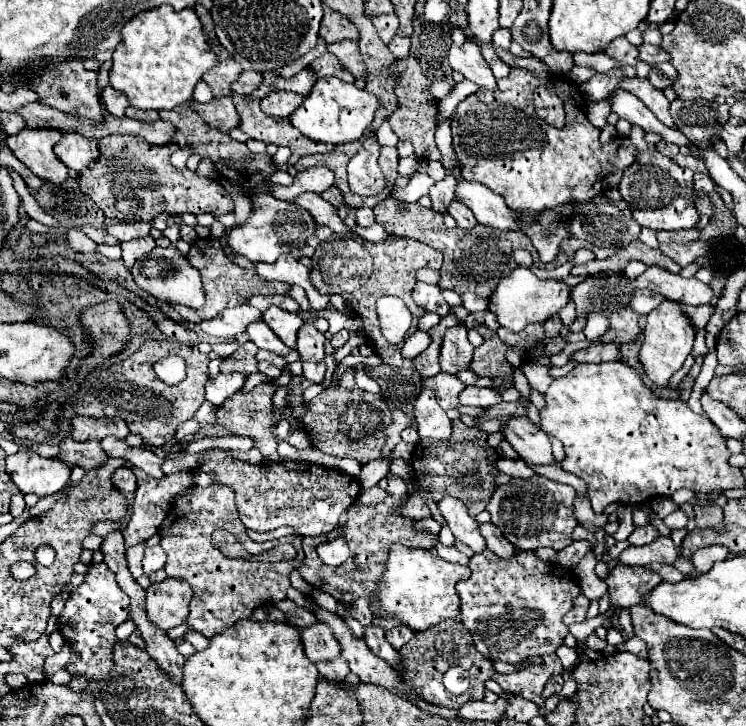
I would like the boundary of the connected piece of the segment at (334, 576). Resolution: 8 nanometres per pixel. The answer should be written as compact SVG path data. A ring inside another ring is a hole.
M386 495L386 499L378 505L352 505L348 509L348 521L346 527L342 529L342 537L346 537L348 545L350 545L350 557L338 565L338 567L330 567L326 563L320 561L316 547L320 543L324 543L326 539L336 537L336 531L340 531L340 527L336 527L332 533L326 533L324 537L302 537L302 549L306 553L304 563L300 565L300 575L302 579L312 585L318 587L326 593L330 593L338 603L346 603L346 605L354 605L354 601L358 599L366 599L370 603L370 611L378 617L380 609L376 609L376 581L374 581L374 571L384 571L384 563L388 561L388 549L394 543L402 543L402 545L410 545L410 547L424 547L424 549L434 549L438 543L438 535L432 535L428 531L416 531L414 529L414 519L402 517L400 515L400 507L406 503L406 495L404 497L394 497L394 495Z

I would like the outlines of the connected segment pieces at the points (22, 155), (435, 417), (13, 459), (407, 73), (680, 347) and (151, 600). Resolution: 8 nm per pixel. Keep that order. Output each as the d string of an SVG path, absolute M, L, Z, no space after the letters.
M22 129L6 139L10 151L38 177L50 183L62 183L68 167L54 155L54 145L64 135L56 129Z
M424 387L414 403L414 421L418 427L420 439L444 441L452 433L452 423L444 409L440 409L432 389Z
M32 449L6 457L6 471L20 493L34 493L38 497L60 493L70 479L70 465L60 459L40 457Z
M414 57L398 59L396 65L390 69L396 73L396 97L398 97L398 109L392 117L388 117L388 123L392 125L392 131L400 141L410 141L414 145L414 153L418 159L434 159L440 161L442 155L434 143L434 131L436 131L436 115L438 115L438 101L430 93L432 79L426 77Z
M666 299L654 311L648 313L648 321L646 321L646 327L644 327L644 343L642 343L642 349L640 349L640 361L642 361L646 375L652 383L666 385L668 379L682 367L682 363L686 361L686 357L692 351L694 333L696 331L692 329L692 323L688 323L680 305L674 303L674 301Z
M164 579L162 583L152 583L146 589L148 621L164 631L186 623L190 599L192 589L182 579Z

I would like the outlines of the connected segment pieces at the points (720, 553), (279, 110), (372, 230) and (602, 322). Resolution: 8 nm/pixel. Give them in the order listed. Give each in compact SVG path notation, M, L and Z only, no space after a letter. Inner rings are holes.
M712 545L712 547L704 547L704 549L698 549L694 555L692 555L692 565L698 573L708 573L712 569L712 565L716 561L724 561L728 557L728 549L720 547L720 545Z
M272 91L260 99L260 109L272 117L290 117L302 103L302 95L290 91Z
M374 223L374 225L368 227L368 229L360 229L360 227L358 227L358 235L362 235L362 239L372 241L372 243L380 243L380 241L384 241L386 237L390 237L390 233L388 233L382 225L378 225L378 223Z
M590 313L586 319L586 327L580 333L568 333L566 341L568 343L578 343L578 341L590 341L600 335L604 335L608 329L608 321L602 313Z

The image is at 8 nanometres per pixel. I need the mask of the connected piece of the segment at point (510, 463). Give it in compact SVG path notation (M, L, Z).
M500 459L496 463L496 469L500 469L500 473L506 473L510 477L524 477L524 479L528 479L528 477L536 475L534 469L526 461L522 461L522 459Z

